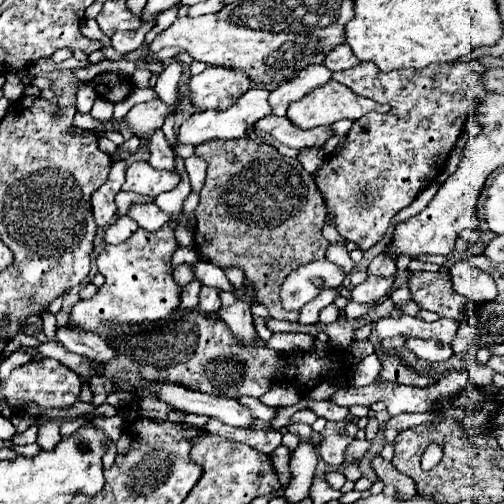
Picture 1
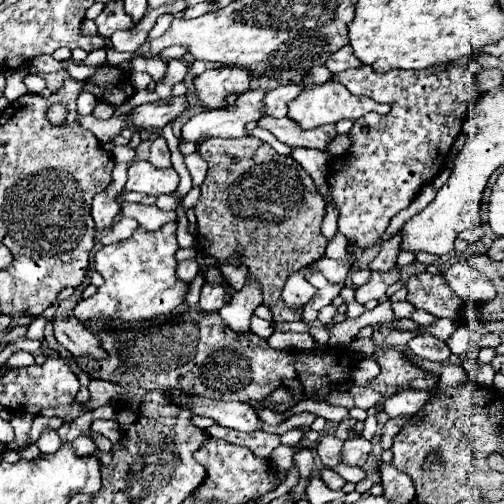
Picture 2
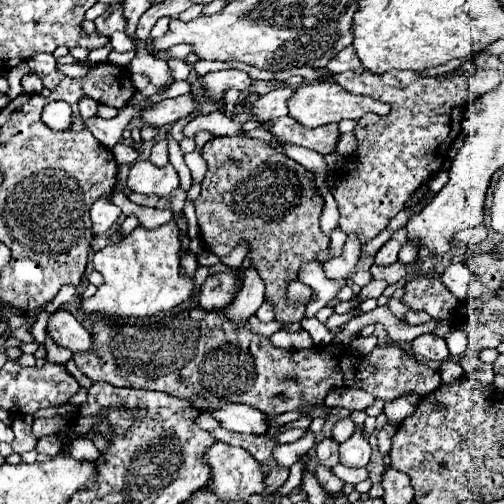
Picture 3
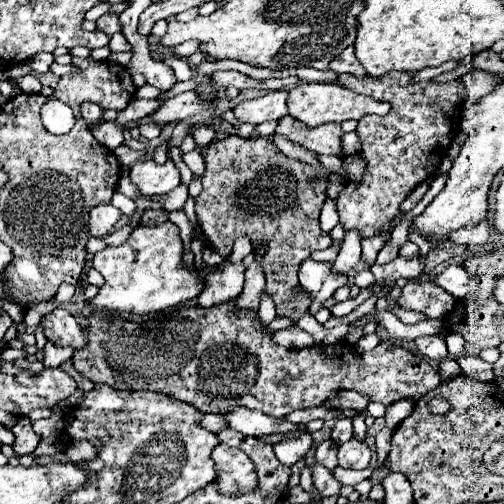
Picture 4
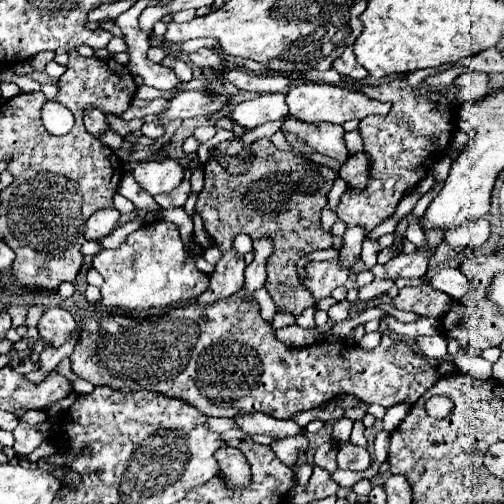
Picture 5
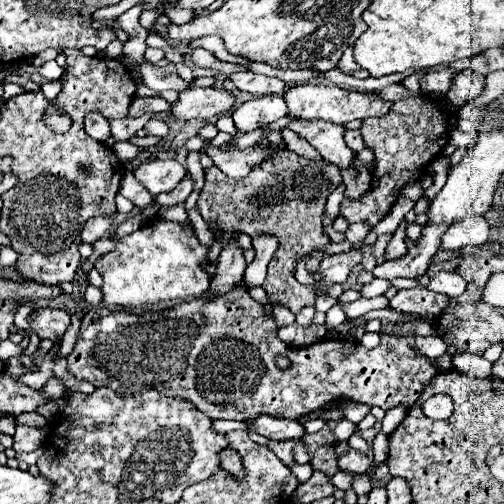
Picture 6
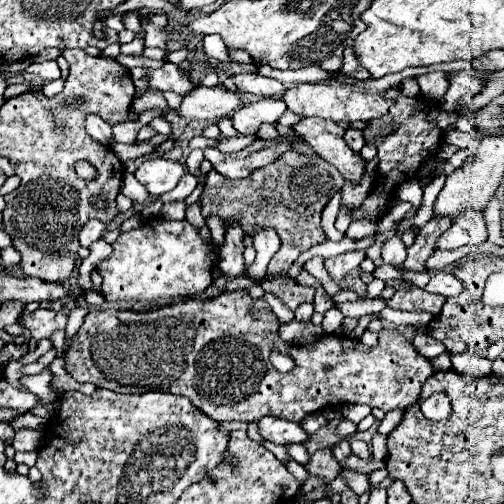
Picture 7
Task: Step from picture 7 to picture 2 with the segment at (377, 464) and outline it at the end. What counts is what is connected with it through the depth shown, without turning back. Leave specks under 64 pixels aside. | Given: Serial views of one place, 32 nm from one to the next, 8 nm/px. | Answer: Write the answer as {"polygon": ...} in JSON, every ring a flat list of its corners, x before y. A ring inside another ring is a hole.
{"polygon":[[358,421,355,426,355,434,352,438,348,438,342,446,342,464,348,466,364,466,364,462,368,460,368,454,372,450,372,444,360,436,364,428,364,421]]}

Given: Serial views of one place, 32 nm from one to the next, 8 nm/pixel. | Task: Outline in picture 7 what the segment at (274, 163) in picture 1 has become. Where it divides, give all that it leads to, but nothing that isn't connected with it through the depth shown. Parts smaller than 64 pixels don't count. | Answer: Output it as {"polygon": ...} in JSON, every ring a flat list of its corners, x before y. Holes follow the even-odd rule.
{"polygon":[[292,150,288,156,276,160,276,164,260,168,242,180,230,180,218,172,210,172,204,182,200,204,204,216,218,214,222,220,224,216,236,216,236,212,240,212,240,216,244,216,244,228,248,228,248,234,254,234,262,228,274,228,278,232,282,238,282,248,270,260,268,274,272,278,266,282,266,292,272,292,290,310,296,310,304,302,314,302,314,288,304,288,292,278,280,274,286,274,304,250,326,242,326,234,320,226,320,214,330,196,334,196,342,186,344,178,324,158,306,156]]}

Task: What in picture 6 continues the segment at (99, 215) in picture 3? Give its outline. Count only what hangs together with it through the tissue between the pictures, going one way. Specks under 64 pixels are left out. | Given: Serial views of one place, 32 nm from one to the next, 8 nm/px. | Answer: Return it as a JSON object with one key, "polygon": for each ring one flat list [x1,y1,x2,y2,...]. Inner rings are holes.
{"polygon":[[106,216,106,218,90,218,86,224,84,224,84,230,80,234,82,242,86,244,92,244,96,240,100,240,112,226,114,222,114,216]]}

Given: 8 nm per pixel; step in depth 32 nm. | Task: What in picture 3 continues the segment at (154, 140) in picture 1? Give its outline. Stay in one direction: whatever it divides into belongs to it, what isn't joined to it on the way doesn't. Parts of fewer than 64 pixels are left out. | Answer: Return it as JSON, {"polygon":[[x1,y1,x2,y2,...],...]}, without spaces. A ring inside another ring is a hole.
{"polygon":[[162,140,162,142,154,144,152,154,150,154,150,162,154,162,156,166,168,164,168,146,166,146,166,140]]}

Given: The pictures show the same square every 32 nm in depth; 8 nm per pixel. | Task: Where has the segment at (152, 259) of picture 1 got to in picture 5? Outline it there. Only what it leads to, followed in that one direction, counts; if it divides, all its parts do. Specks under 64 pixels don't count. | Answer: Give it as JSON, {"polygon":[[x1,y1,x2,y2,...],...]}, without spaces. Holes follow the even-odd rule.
{"polygon":[[158,220,152,224,146,224,132,232,116,250,104,250,94,256,92,266,102,274,104,284,102,284,102,300,98,304,106,304,112,308,122,308,122,310,148,310,156,306,170,306,170,304,180,304,188,302,192,298,198,298,206,288,208,288,208,276,196,268,196,258,198,254,204,254,204,248,198,244,190,244,186,248,178,226,166,220]]}

